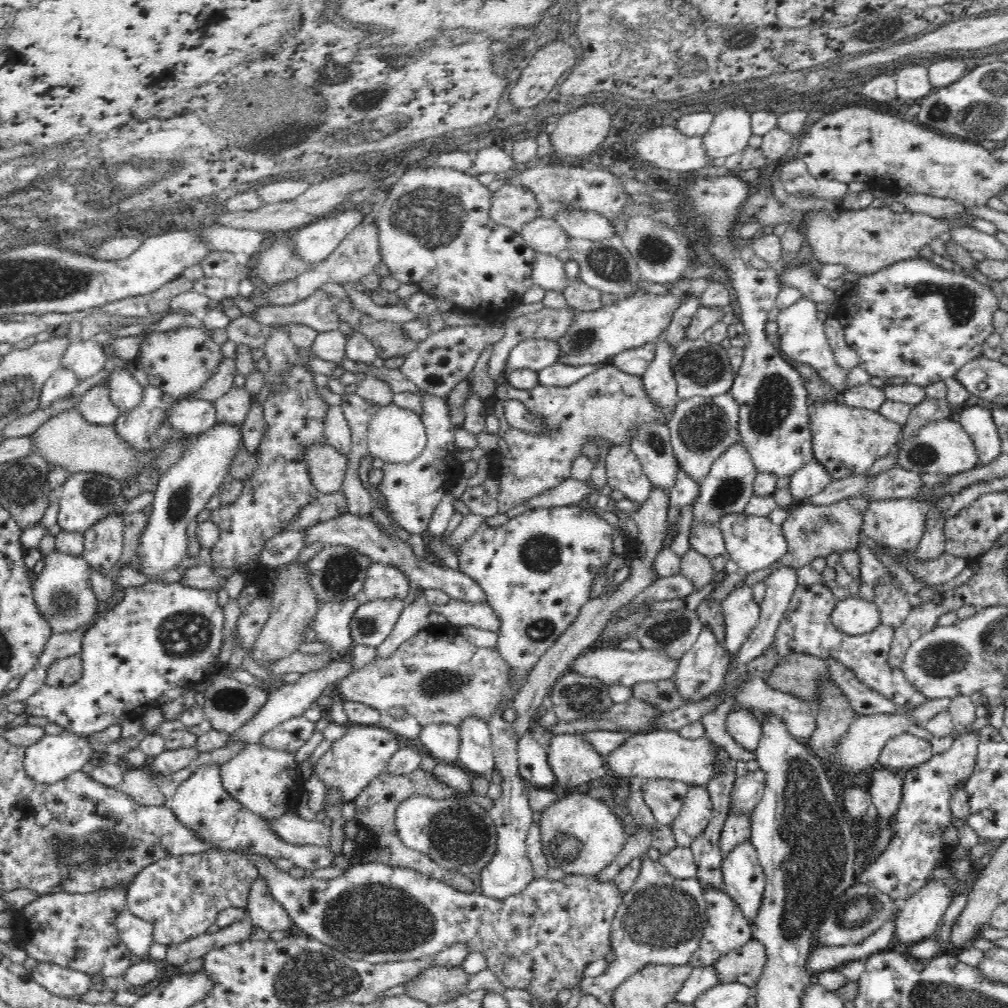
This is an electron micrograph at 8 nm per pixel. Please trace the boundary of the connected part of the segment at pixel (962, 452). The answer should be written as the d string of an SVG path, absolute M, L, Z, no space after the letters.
M940 419L922 426L904 442L904 446L900 446L900 452L895 454L896 465L920 474L943 472L951 476L966 472L978 465L978 451L972 437L959 422L950 419Z

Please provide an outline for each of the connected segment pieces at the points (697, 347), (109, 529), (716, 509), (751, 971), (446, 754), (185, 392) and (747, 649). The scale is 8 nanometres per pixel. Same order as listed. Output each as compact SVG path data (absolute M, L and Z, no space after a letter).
M703 336L696 340L686 339L682 341L674 350L671 360L671 367L675 380L677 381L677 396L681 400L696 396L716 397L720 394L728 394L731 391L736 374L732 371L728 352L720 344L712 344Z
M114 513L101 518L83 532L84 552L81 554L90 568L110 575L120 560L124 548L124 514Z
M738 441L727 448L710 467L706 478L700 482L700 494L692 502L693 519L701 524L714 524L719 526L722 516L728 513L744 513L748 501L754 495L754 481L758 474L754 461L744 443Z
M750 940L731 950L714 964L720 982L740 982L754 988L766 964L765 948L757 940Z
M428 724L420 732L420 742L437 762L457 764L459 760L460 730L450 724Z
M183 327L167 332L148 333L140 343L139 353L136 358L136 362L141 364L140 367L147 374L148 383L177 400L189 399L194 392L198 392L208 382L208 378L212 376L212 373L218 368L224 358L221 346L214 342L208 332L205 331L208 330L201 330L196 327Z
M782 566L762 581L766 591L758 624L731 661L733 668L740 673L746 671L750 660L760 656L774 642L777 628L798 586L796 569L791 566Z

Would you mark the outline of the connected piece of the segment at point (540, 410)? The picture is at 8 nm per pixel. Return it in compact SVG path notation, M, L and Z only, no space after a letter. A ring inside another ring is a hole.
M612 361L598 365L593 373L568 387L540 385L532 390L522 390L506 382L496 388L489 402L499 419L499 445L495 451L486 455L491 459L490 474L500 479L497 493L500 513L504 514L514 506L524 504L528 498L560 486L571 476L573 460L582 455L582 447L587 442L597 444L606 439L612 447L630 445L635 432L644 423L669 421L670 416L662 412L659 404L646 395L641 377L626 374L614 366ZM510 399L520 401L532 414L544 417L548 432L531 434L510 425L503 407L504 402Z

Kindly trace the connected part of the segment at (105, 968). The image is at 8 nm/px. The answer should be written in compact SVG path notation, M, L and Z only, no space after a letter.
M122 887L88 894L56 893L41 895L13 914L14 936L10 944L26 951L37 962L68 967L90 976L124 976L132 964L131 950L122 942L115 927L116 917L126 910L127 893Z

